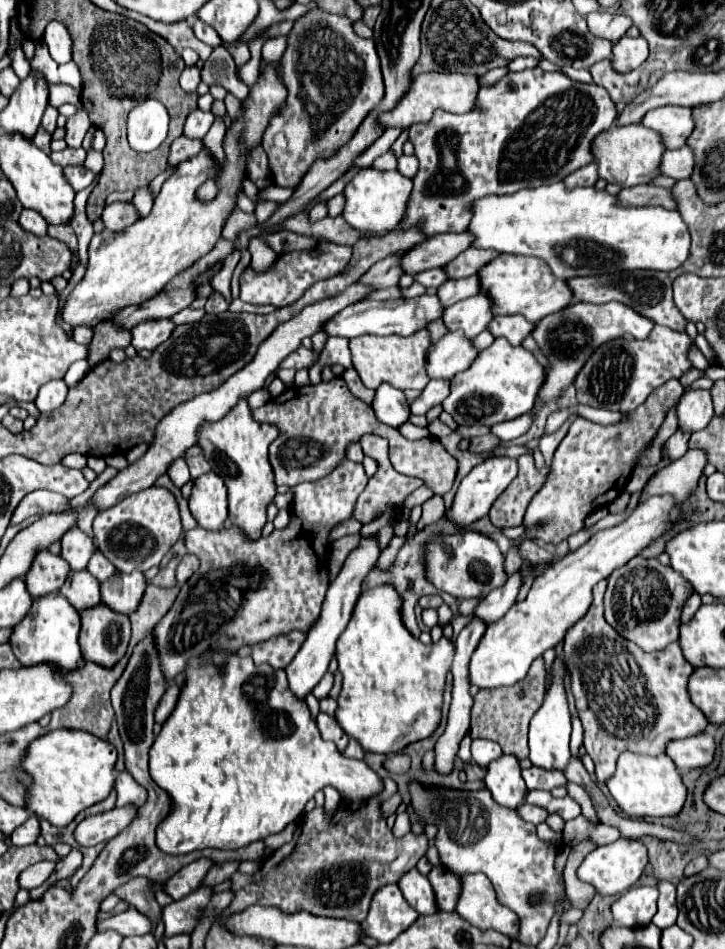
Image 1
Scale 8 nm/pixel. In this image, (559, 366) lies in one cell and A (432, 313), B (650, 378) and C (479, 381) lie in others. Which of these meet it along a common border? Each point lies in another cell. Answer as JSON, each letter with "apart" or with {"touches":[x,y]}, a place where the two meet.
{"A":"apart","B":{"touches":[607,342]},"C":{"touches":[539,388]}}

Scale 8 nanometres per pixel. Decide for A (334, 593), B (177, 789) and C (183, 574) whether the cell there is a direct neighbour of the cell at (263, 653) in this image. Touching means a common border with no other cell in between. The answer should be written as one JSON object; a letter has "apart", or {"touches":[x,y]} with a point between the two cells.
{"A":{"touches":[296,653]},"B":{"touches":[258,662]},"C":"apart"}

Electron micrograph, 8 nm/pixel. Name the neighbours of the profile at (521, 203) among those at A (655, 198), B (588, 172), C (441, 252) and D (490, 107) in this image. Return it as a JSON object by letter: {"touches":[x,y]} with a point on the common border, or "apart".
{"A":{"touches":[642,206]},"B":{"touches":[576,187]},"C":{"touches":[470,237]},"D":{"touches":[503,193]}}

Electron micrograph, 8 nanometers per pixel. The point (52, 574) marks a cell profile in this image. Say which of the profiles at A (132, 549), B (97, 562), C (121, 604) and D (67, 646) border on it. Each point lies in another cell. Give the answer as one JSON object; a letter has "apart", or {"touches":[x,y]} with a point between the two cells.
{"A":"apart","B":"apart","C":"apart","D":{"touches":[47,595]}}

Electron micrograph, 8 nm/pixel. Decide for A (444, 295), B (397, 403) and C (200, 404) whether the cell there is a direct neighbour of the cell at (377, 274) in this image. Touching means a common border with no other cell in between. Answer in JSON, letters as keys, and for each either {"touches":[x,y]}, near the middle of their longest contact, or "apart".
{"A":"apart","B":"apart","C":{"touches":[366,285]}}

